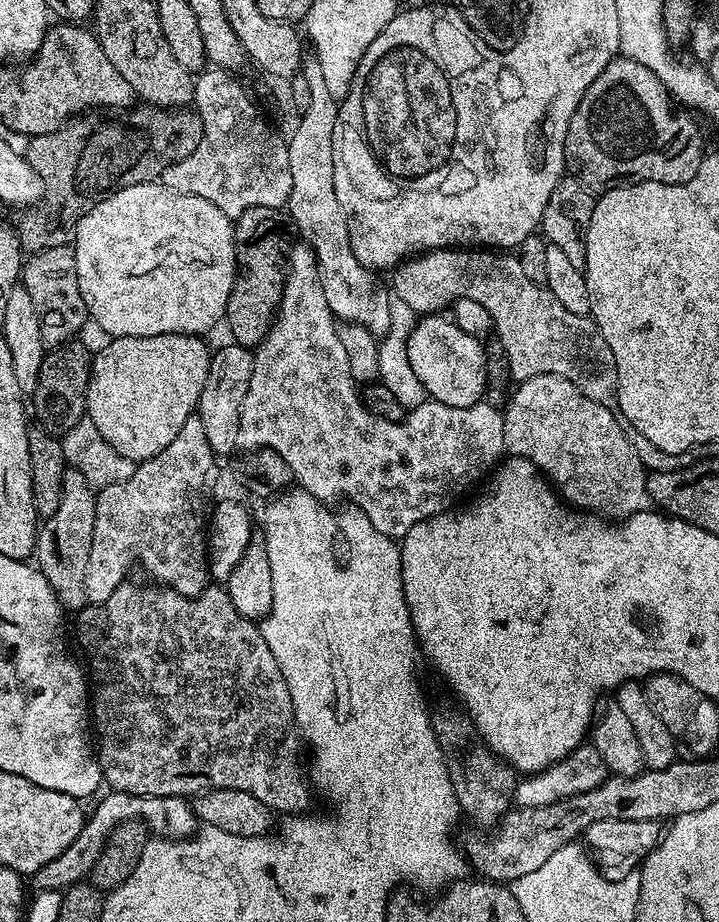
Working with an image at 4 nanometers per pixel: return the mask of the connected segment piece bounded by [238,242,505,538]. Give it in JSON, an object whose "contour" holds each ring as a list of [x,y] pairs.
{"contour":[[[296,242],[289,247],[286,253],[284,289],[282,290],[282,302],[276,310],[276,318],[268,328],[266,338],[255,349],[252,357],[250,387],[246,390],[246,398],[242,402],[242,418],[238,422],[238,445],[244,450],[269,448],[282,454],[286,466],[290,466],[293,481],[304,491],[314,494],[314,498],[325,502],[344,499],[344,502],[359,508],[370,518],[374,530],[393,538],[402,538],[410,530],[410,526],[418,526],[418,522],[422,522],[426,518],[436,516],[440,512],[447,512],[461,499],[459,496],[467,490],[468,484],[478,483],[477,485],[479,485],[501,463],[502,457],[505,455],[504,413],[497,405],[487,402],[474,406],[446,406],[442,402],[428,398],[424,403],[411,409],[403,420],[395,421],[388,420],[385,416],[375,416],[364,403],[361,393],[358,391],[358,383],[351,374],[350,360],[346,356],[345,347],[339,342],[338,320],[333,316],[330,306],[327,305],[315,252],[308,243]]]}

